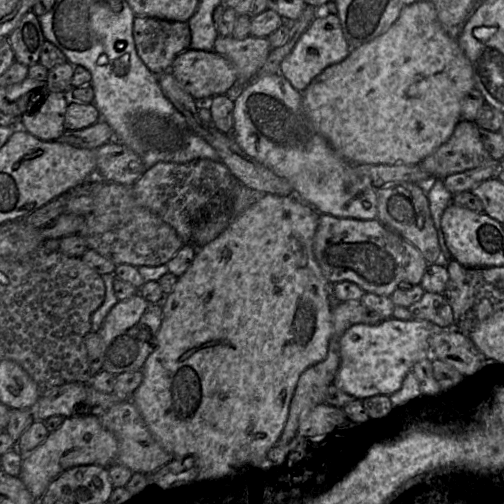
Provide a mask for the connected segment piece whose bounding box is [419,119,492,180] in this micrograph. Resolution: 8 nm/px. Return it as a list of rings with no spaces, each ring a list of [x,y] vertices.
[[[461,119],[451,137],[419,165],[437,179],[489,164],[492,158],[481,141],[479,127]]]

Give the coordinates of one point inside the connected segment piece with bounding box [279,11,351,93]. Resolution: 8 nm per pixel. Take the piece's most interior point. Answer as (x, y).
(323, 44)

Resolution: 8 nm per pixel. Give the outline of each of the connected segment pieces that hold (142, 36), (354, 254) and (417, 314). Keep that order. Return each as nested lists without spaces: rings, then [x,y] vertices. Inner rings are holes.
[[[136,16],[133,38],[137,54],[157,76],[170,67],[178,54],[190,49],[191,32],[187,22]]]
[[[320,214],[314,236],[313,252],[322,273],[331,285],[349,281],[357,284],[365,293],[390,297],[396,289],[408,289],[418,285],[428,266],[421,253],[398,233],[383,225],[377,218],[358,220]]]
[[[424,292],[408,310],[413,319],[429,321],[442,329],[454,328],[452,308],[442,293]]]

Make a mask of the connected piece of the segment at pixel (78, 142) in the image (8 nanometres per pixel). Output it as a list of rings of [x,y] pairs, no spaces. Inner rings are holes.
[[[99,120],[80,130],[65,130],[57,140],[78,148],[97,149],[113,139],[111,126],[104,120]]]

